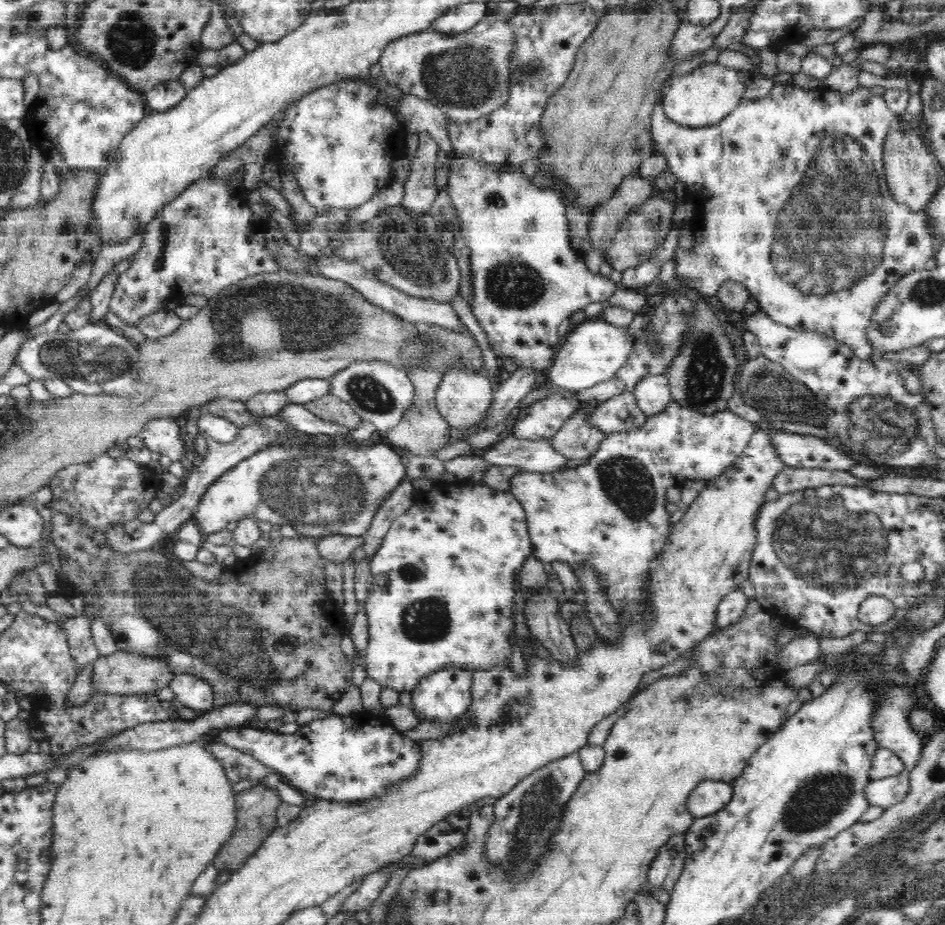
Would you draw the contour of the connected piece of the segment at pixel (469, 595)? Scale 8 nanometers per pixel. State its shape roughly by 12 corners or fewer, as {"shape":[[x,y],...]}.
{"shape":[[510,491],[419,494],[370,562],[365,671],[512,658]]}

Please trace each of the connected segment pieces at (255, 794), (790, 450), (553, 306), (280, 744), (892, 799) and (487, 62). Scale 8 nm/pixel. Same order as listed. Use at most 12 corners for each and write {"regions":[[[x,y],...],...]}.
{"regions":[[[261,783],[236,793],[235,832],[213,861],[234,873],[276,829],[281,798]],[[769,429],[792,468],[848,470],[847,452],[812,435]],[[453,154],[468,304],[496,363],[542,378],[618,286],[564,199]],[[333,714],[293,734],[224,728],[318,801],[366,803],[412,779],[416,741]],[[909,775],[871,781],[864,789],[870,807],[904,801]],[[500,4],[456,35],[431,27],[380,56],[403,94],[454,123],[512,92],[517,34]]]}

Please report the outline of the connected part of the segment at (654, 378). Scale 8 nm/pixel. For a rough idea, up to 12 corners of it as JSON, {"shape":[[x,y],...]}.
{"shape":[[649,375],[634,397],[650,418],[672,400],[667,375]]}

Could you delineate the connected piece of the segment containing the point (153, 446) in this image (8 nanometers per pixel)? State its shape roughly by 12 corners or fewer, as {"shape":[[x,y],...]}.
{"shape":[[174,417],[150,419],[138,436],[146,448],[189,464]]}

